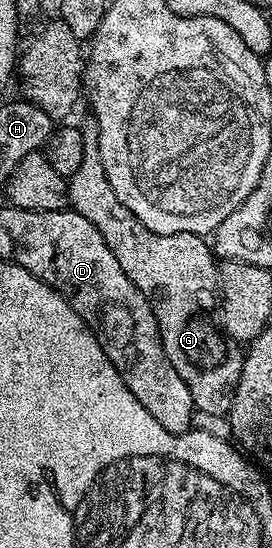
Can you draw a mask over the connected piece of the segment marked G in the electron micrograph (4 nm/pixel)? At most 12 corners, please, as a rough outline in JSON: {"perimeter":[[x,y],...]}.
{"perimeter":[[99,132],[70,210],[147,292],[196,412],[226,416],[244,348],[217,322],[212,244],[145,229],[113,193]]}

